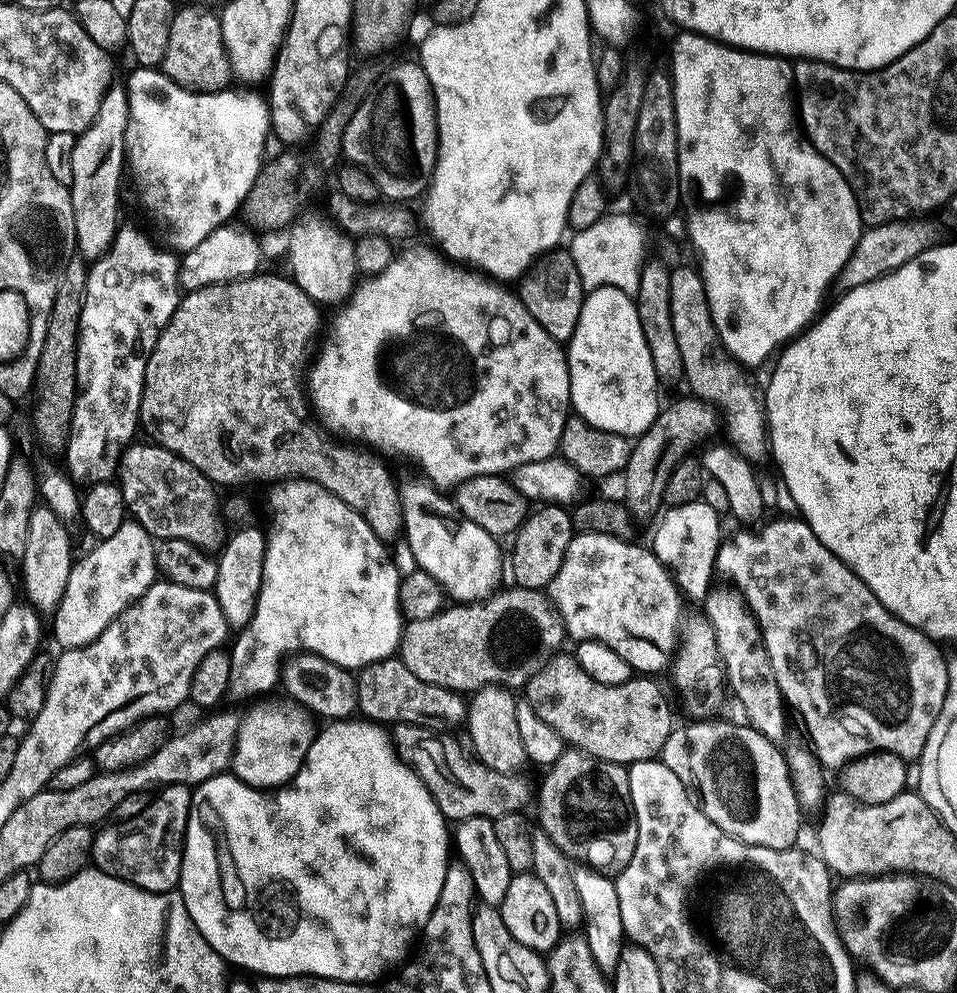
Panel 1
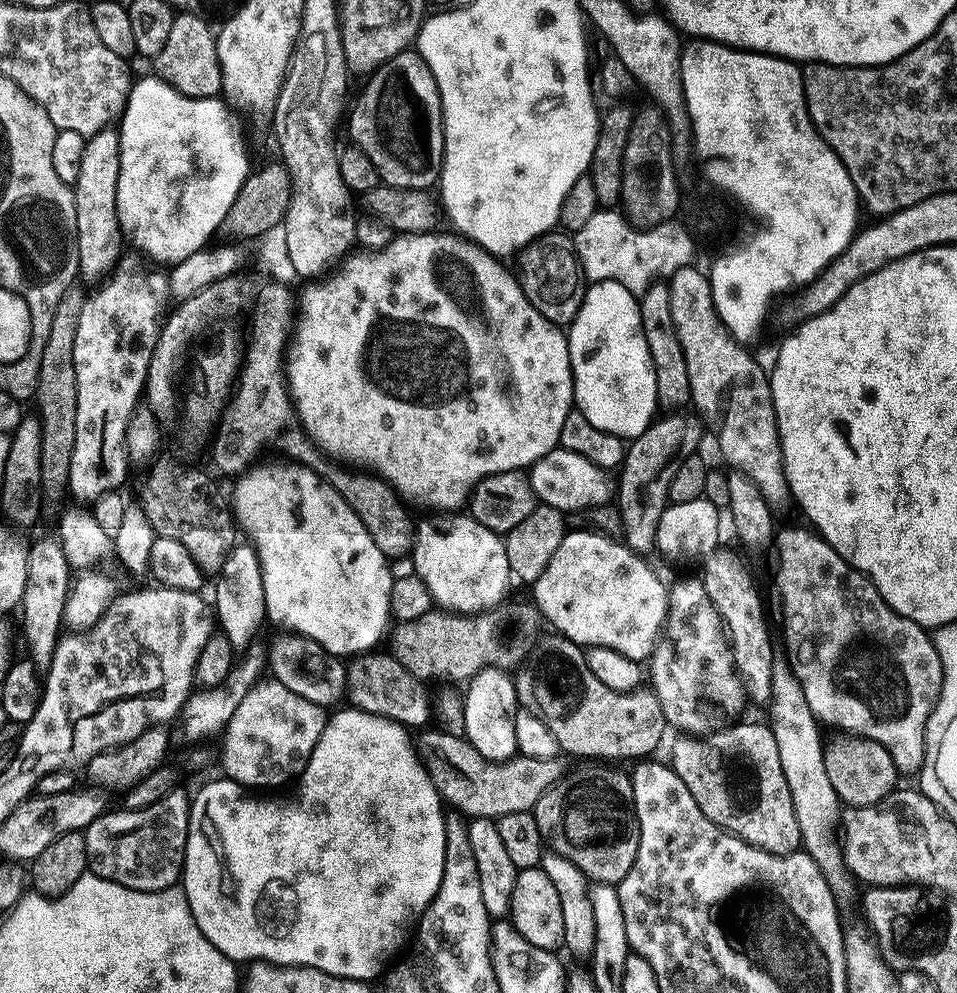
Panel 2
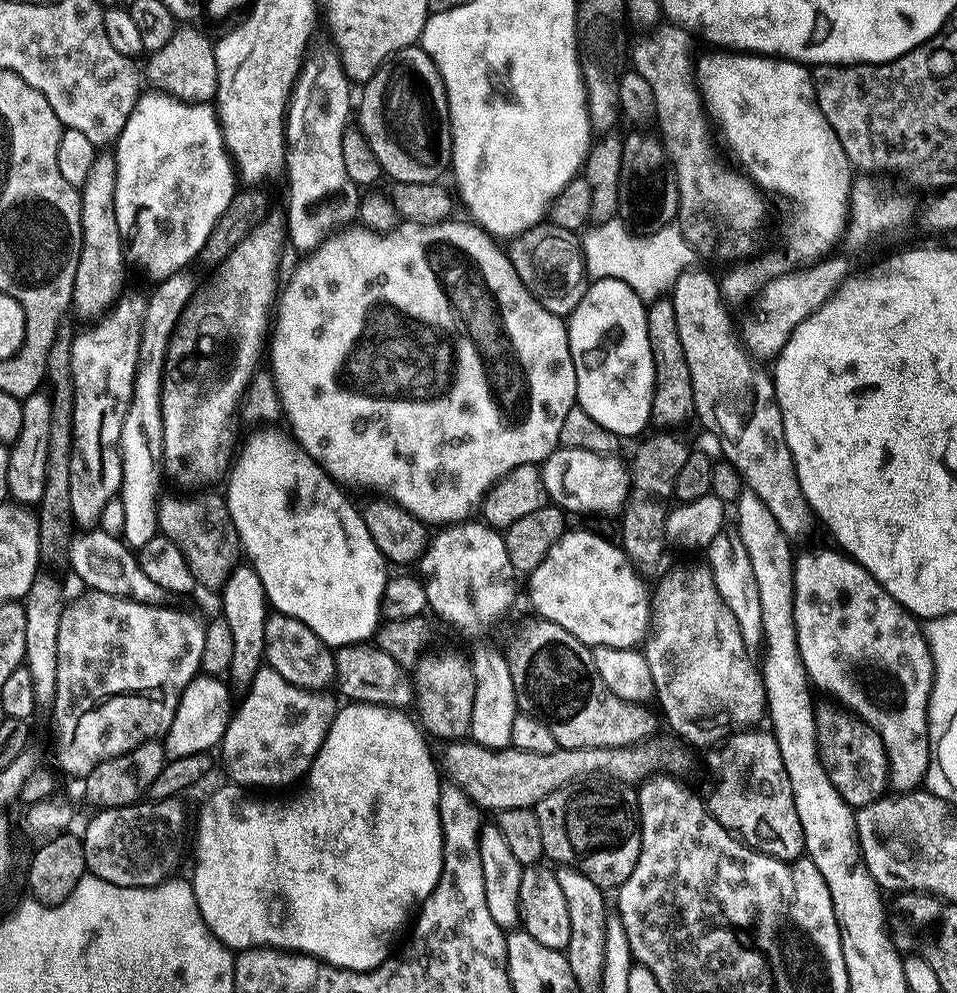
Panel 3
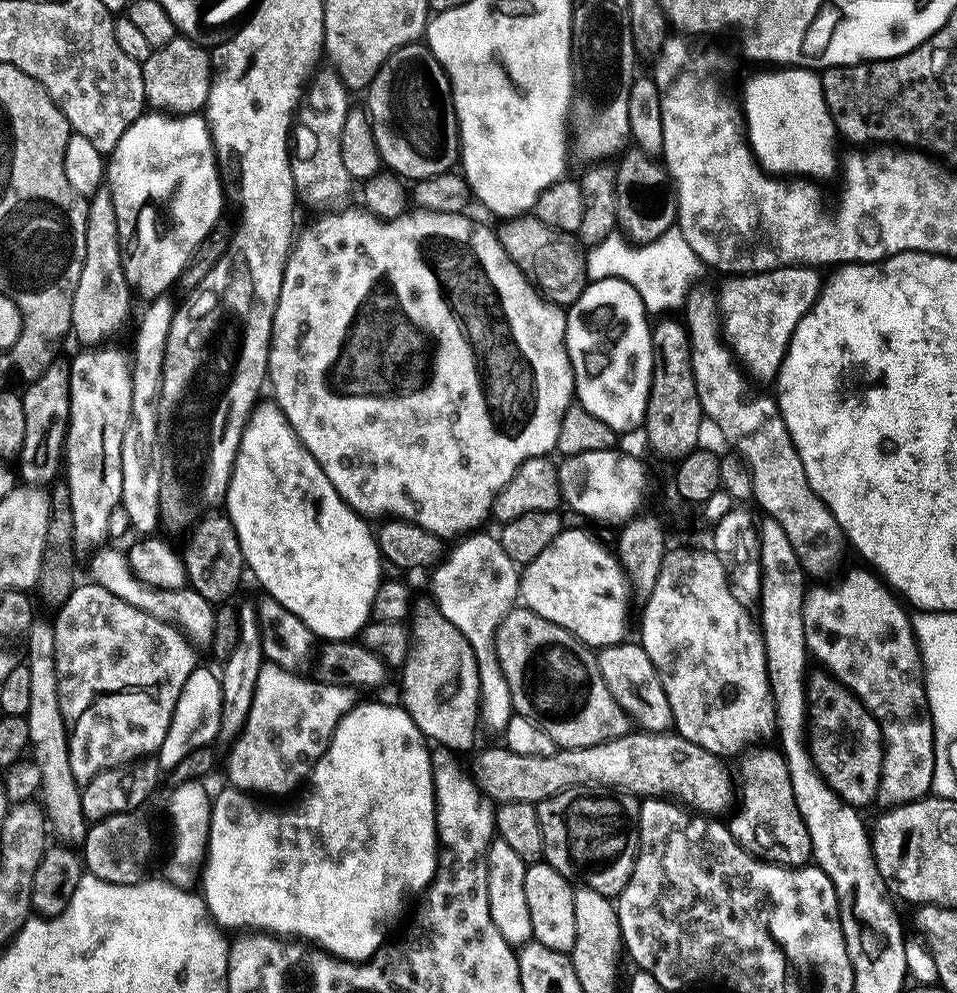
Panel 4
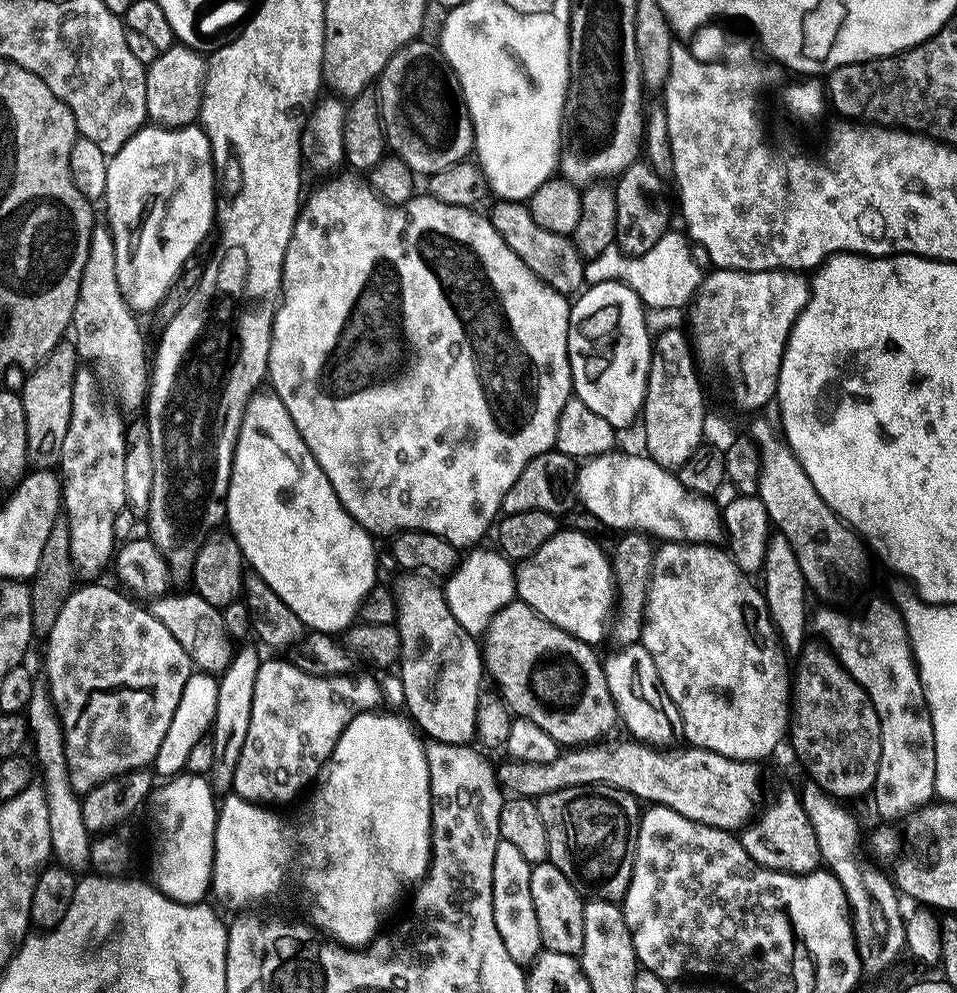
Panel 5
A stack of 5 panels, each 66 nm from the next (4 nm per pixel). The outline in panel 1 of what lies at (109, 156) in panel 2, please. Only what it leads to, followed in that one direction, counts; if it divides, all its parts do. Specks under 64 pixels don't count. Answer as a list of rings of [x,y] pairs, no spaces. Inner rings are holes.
[[[109,91],[105,96],[99,114],[92,127],[79,133],[72,159],[72,209],[74,210],[74,226],[76,227],[76,250],[85,261],[95,262],[104,257],[114,242],[118,231],[116,219],[120,216],[120,175],[126,172],[126,153],[124,151],[124,131],[128,129],[128,97]]]

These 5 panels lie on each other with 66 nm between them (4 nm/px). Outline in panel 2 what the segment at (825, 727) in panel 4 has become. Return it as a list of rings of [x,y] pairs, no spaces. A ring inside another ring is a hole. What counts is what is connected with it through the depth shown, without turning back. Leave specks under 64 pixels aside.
[[[842,734],[824,744],[824,761],[826,775],[830,778],[830,786],[834,786],[836,796],[841,805],[849,809],[865,808],[871,804],[879,804],[897,787],[897,761],[883,748],[877,740],[859,734]]]

